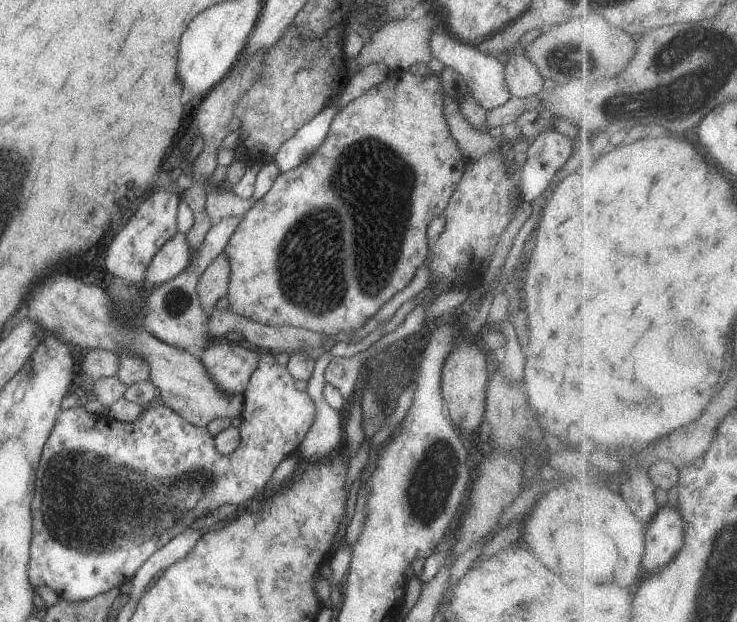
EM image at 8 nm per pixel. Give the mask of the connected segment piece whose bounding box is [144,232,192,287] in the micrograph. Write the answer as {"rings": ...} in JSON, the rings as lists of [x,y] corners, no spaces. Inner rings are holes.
{"rings":[[[177,232],[172,240],[166,242],[158,250],[156,256],[152,258],[152,262],[148,264],[145,285],[149,285],[149,287],[161,285],[178,276],[188,267],[191,258],[192,254],[190,254],[186,234]]]}

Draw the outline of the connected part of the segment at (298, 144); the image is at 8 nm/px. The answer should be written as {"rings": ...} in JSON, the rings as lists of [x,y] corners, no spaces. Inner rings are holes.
{"rings":[[[330,104],[280,146],[272,158],[280,172],[302,164],[326,140],[332,119],[340,109]]]}

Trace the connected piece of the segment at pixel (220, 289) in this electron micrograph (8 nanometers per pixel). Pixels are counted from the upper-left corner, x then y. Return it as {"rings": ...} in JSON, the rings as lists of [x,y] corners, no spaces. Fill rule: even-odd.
{"rings":[[[226,253],[218,254],[212,260],[208,270],[200,276],[197,292],[202,300],[206,314],[210,314],[215,309],[215,304],[224,297],[229,287],[230,261]]]}

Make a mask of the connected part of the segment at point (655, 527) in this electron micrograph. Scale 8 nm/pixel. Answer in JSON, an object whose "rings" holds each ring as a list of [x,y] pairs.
{"rings":[[[661,507],[654,522],[648,526],[648,548],[643,566],[653,573],[670,564],[684,550],[686,520],[678,507]]]}

